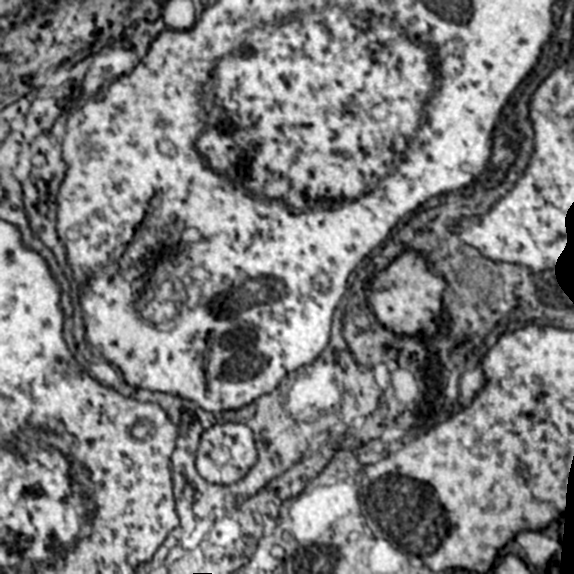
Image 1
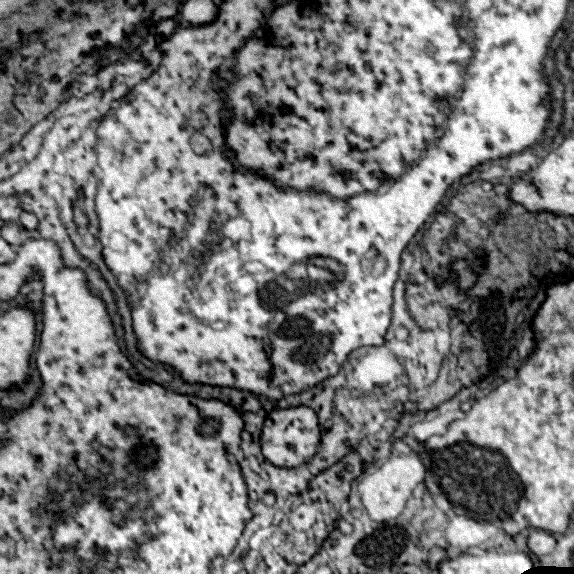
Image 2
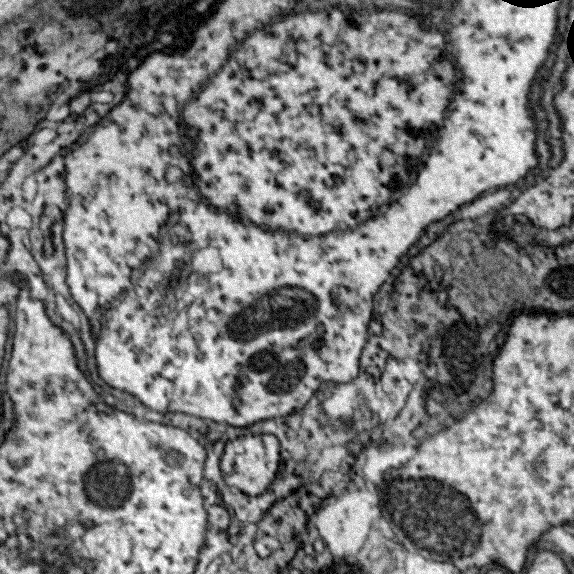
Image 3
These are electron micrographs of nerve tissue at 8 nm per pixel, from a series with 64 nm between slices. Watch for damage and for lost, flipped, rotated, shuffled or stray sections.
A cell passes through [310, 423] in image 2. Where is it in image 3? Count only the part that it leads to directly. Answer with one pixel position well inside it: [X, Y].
[250, 462]

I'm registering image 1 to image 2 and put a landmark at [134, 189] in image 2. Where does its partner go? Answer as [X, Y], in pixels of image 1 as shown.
[95, 183]

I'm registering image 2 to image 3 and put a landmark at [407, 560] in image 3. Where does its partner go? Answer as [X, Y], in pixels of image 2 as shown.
[446, 523]

